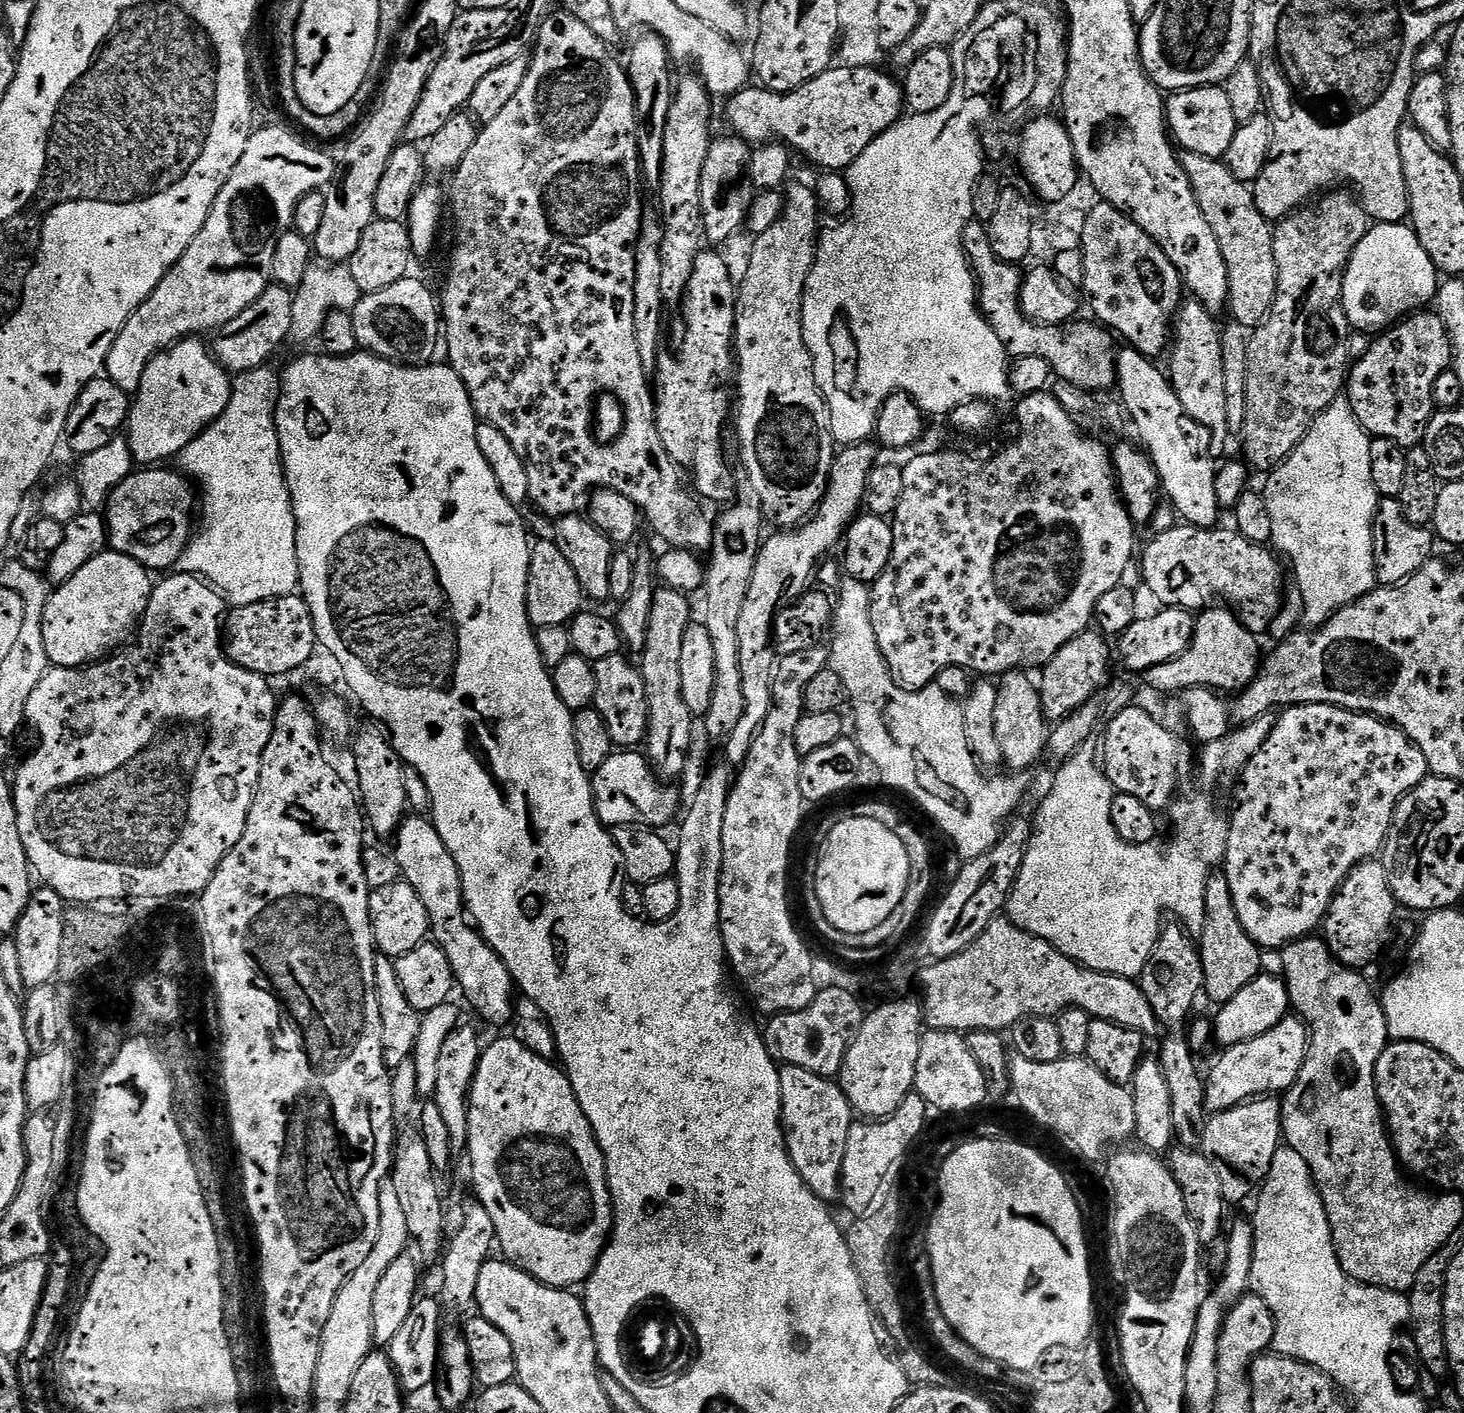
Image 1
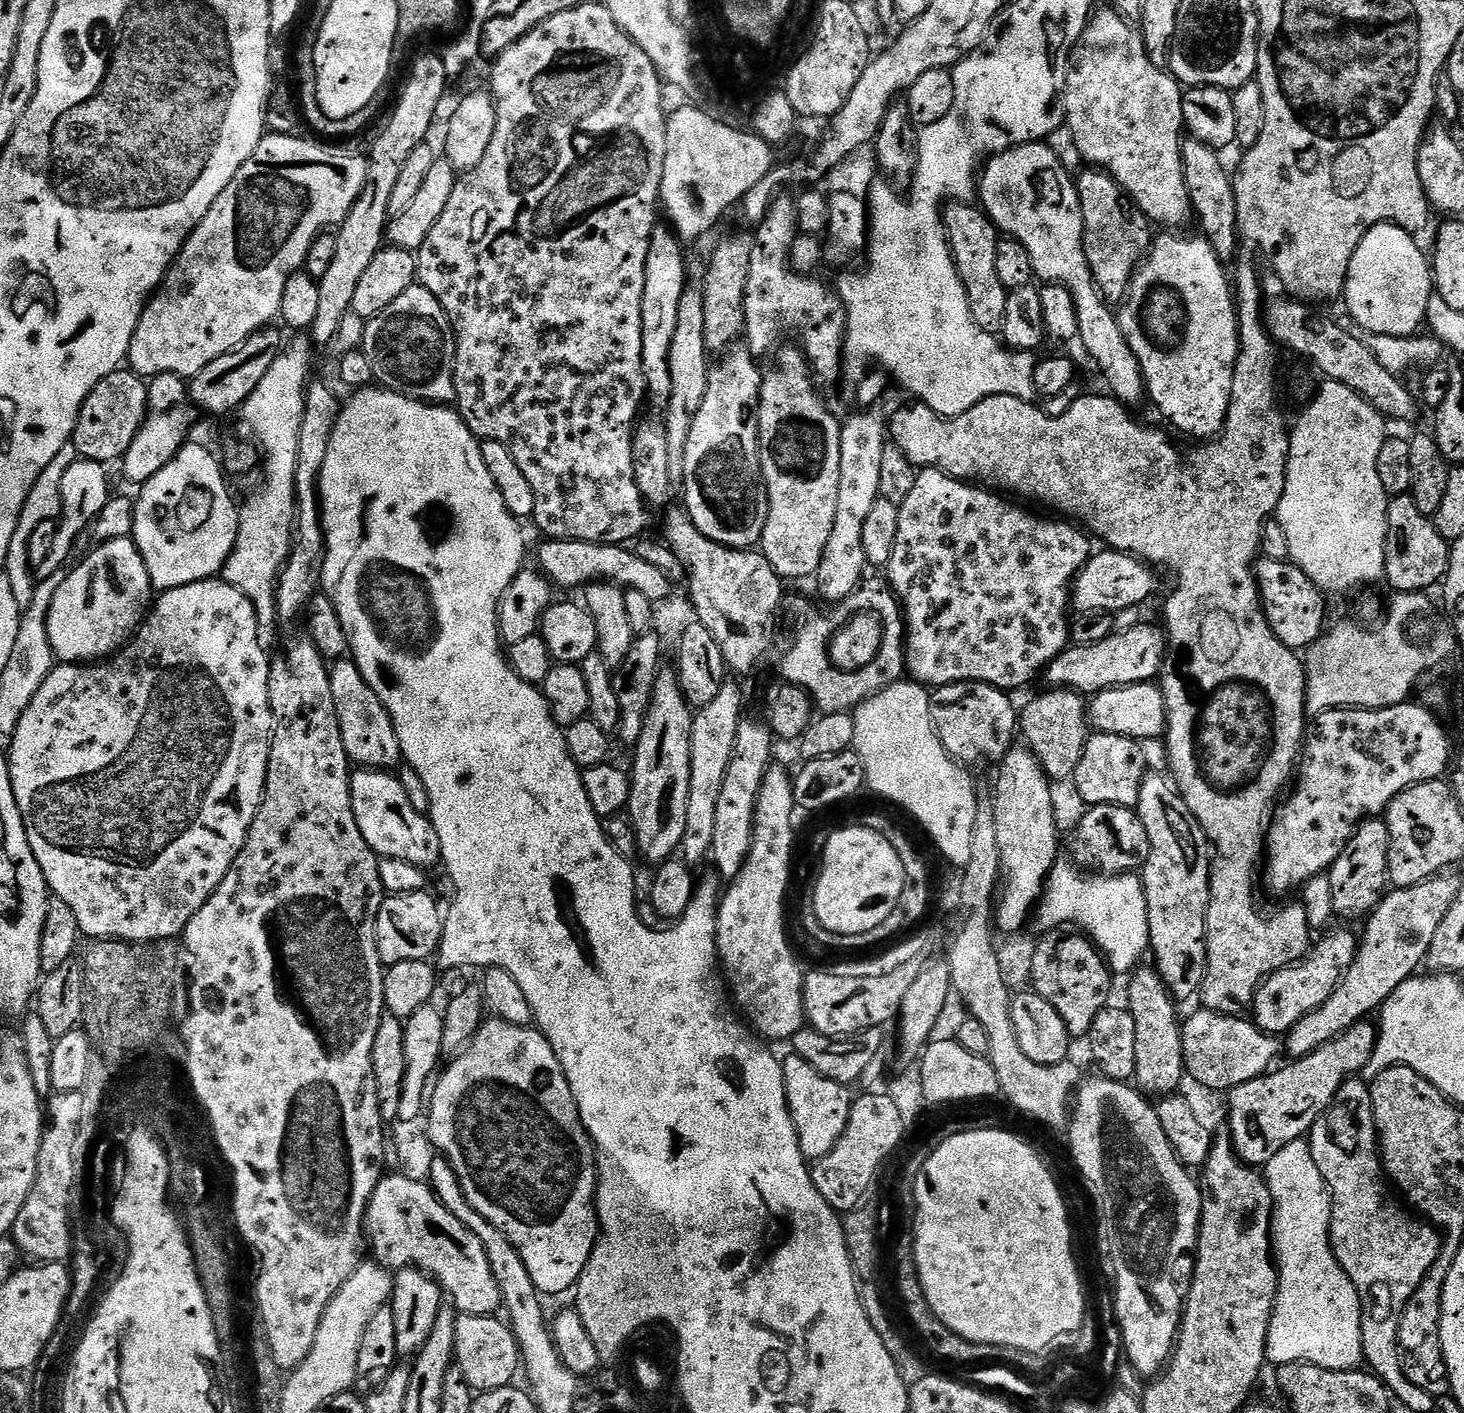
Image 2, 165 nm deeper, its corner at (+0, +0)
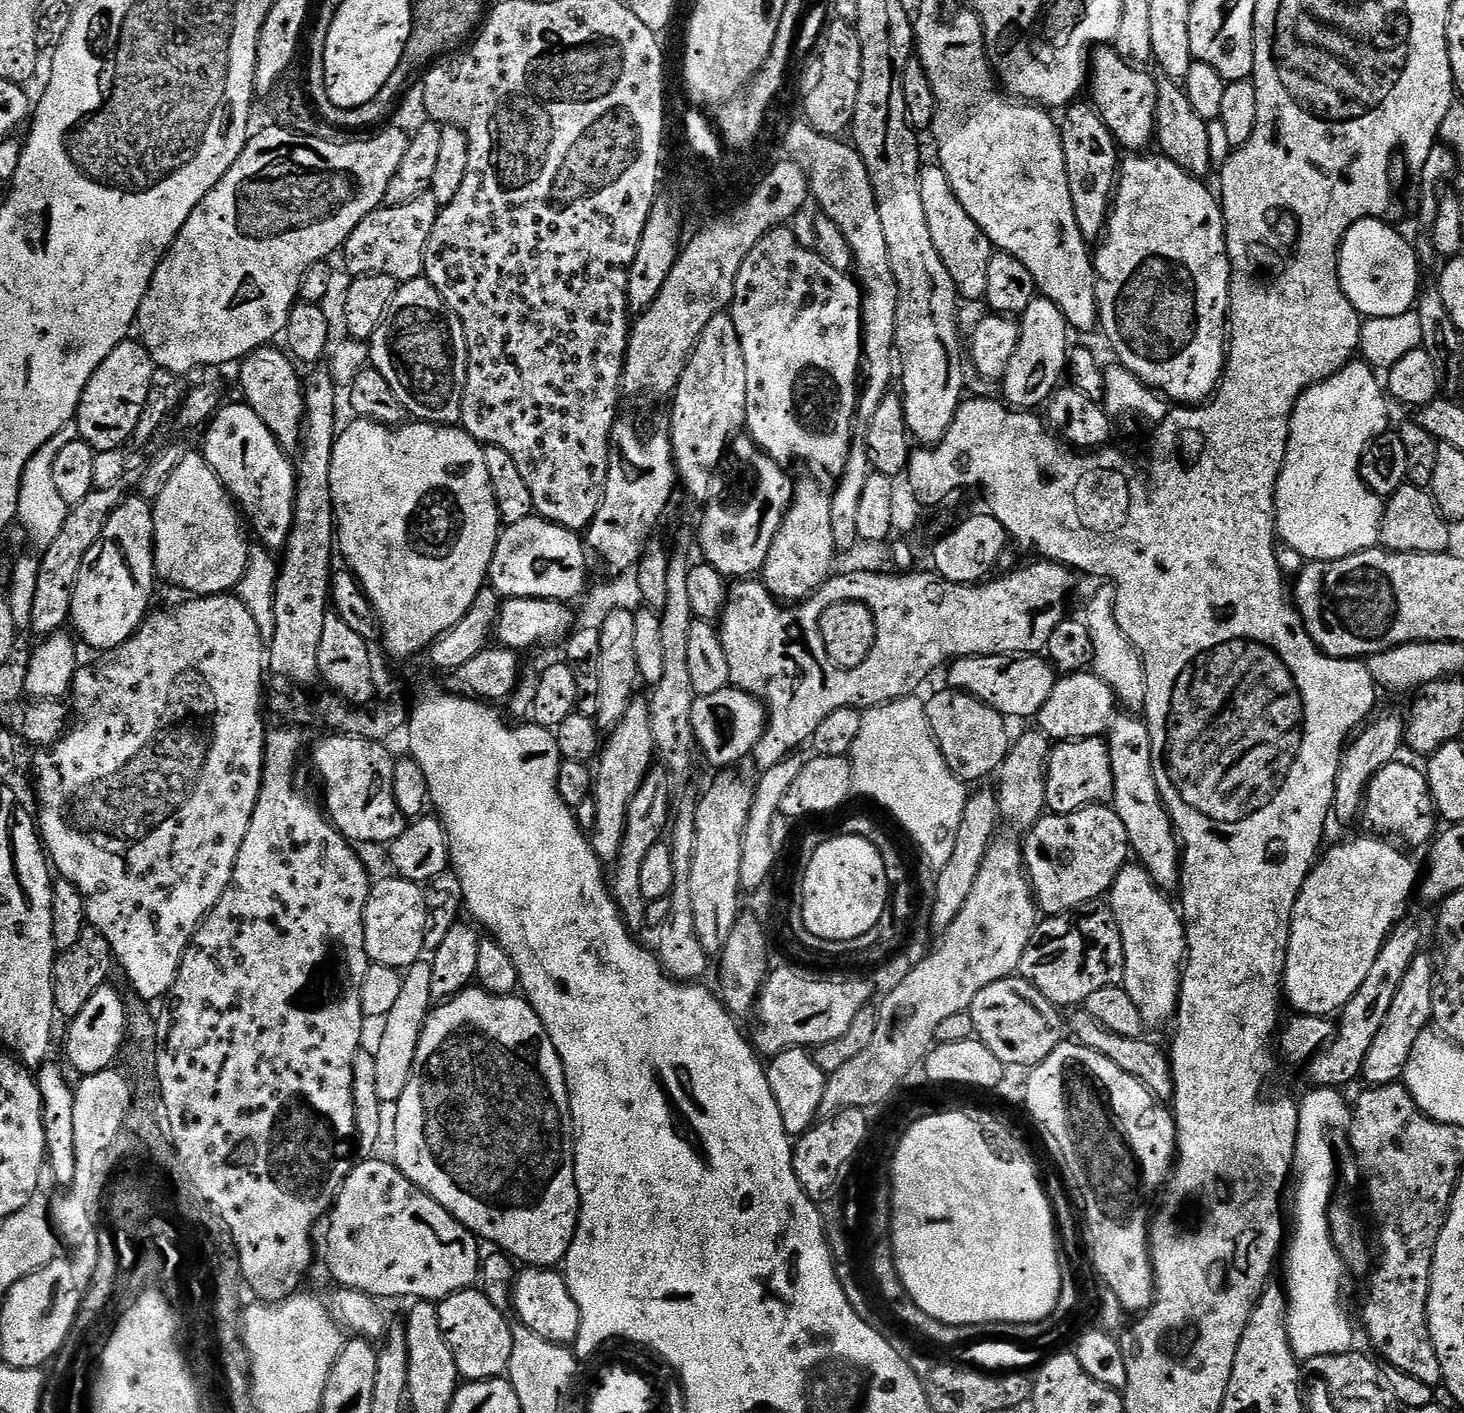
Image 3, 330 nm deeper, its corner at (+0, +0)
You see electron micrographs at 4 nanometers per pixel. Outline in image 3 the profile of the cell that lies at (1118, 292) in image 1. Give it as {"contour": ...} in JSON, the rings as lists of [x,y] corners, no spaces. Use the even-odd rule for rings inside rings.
{"contour":[[[1073,102],[1068,105],[1063,113],[1064,124],[1059,125],[1060,137],[1064,143],[1064,157],[1066,158],[1066,178],[1070,182],[1070,198],[1074,202],[1074,218],[1078,218],[1078,226],[1082,230],[1084,239],[1092,242],[1105,231],[1106,221],[1112,207],[1114,193],[1118,183],[1118,169],[1122,163],[1121,157],[1116,157],[1118,145],[1112,139],[1106,122],[1100,116],[1100,112],[1091,103]]]}

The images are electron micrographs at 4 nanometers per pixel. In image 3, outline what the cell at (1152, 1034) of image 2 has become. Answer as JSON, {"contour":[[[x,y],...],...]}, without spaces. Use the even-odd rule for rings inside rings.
{"contour":[[[1130,862],[1119,872],[1108,894],[1108,905],[1119,924],[1123,944],[1123,982],[1147,1027],[1171,1023],[1179,1011],[1180,982],[1187,961],[1188,934],[1183,917],[1153,882],[1147,868]]]}

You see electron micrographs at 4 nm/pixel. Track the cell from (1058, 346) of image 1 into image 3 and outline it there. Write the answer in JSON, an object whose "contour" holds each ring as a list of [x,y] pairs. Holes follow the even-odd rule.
{"contour":[[[932,162],[929,168],[928,165],[921,167],[920,185],[922,186],[922,207],[926,210],[926,222],[930,222],[930,238],[934,238],[934,246],[938,254],[942,254],[942,262],[946,262],[946,270],[950,270],[950,278],[954,278],[957,293],[963,299],[965,296],[968,300],[983,301],[986,290],[986,270],[990,266],[990,258],[994,251],[988,236],[980,229],[978,222],[974,222],[974,218],[966,214],[962,202],[958,202],[950,186],[950,178],[946,178],[946,170],[942,170],[939,163]]]}

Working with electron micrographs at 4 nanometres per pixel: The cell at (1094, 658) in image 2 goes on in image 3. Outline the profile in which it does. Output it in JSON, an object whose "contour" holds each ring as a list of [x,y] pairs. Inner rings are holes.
{"contour":[[[1040,654],[1031,656],[962,656],[947,665],[949,689],[966,692],[992,707],[1005,718],[1030,716],[1036,718],[1043,704],[1050,698],[1058,673],[1044,661]]]}

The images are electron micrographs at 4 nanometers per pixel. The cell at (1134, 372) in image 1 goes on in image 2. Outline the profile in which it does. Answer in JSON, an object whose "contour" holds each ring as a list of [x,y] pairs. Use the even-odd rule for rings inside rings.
{"contour":[[[1027,142],[1005,148],[995,153],[983,165],[982,175],[978,180],[980,196],[984,199],[983,211],[987,212],[988,219],[996,225],[1001,233],[1007,234],[1030,254],[1035,271],[1040,272],[1048,282],[1059,282],[1072,293],[1076,303],[1076,321],[1080,324],[1079,339],[1084,339],[1084,348],[1104,367],[1104,380],[1109,384],[1111,395],[1115,396],[1121,404],[1133,406],[1146,396],[1144,376],[1140,373],[1138,358],[1130,350],[1124,331],[1115,311],[1112,312],[1100,289],[1096,287],[1096,279],[1092,277],[1092,268],[1088,265],[1086,250],[1084,249],[1084,223],[1082,222],[1082,206],[1080,195],[1076,189],[1074,176],[1064,169],[1060,156],[1051,148],[1048,142]]]}

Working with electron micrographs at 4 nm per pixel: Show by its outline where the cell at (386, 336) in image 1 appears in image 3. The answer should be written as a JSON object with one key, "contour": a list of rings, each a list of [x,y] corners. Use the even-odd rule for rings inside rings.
{"contour":[[[406,280],[397,287],[384,321],[372,335],[370,364],[390,382],[390,390],[394,390],[400,407],[409,417],[426,424],[461,423],[468,344],[464,340],[464,327],[453,323],[444,300],[428,280]]]}

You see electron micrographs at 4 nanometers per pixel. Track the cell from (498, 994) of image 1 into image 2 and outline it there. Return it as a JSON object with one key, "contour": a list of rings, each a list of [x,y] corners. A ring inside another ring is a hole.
{"contour":[[[363,766],[351,773],[352,809],[358,822],[358,830],[362,830],[362,838],[366,838],[377,857],[406,860],[419,868],[431,869],[431,864],[441,863],[438,834],[431,819],[412,805],[403,782],[391,775],[394,774],[388,770]]]}

